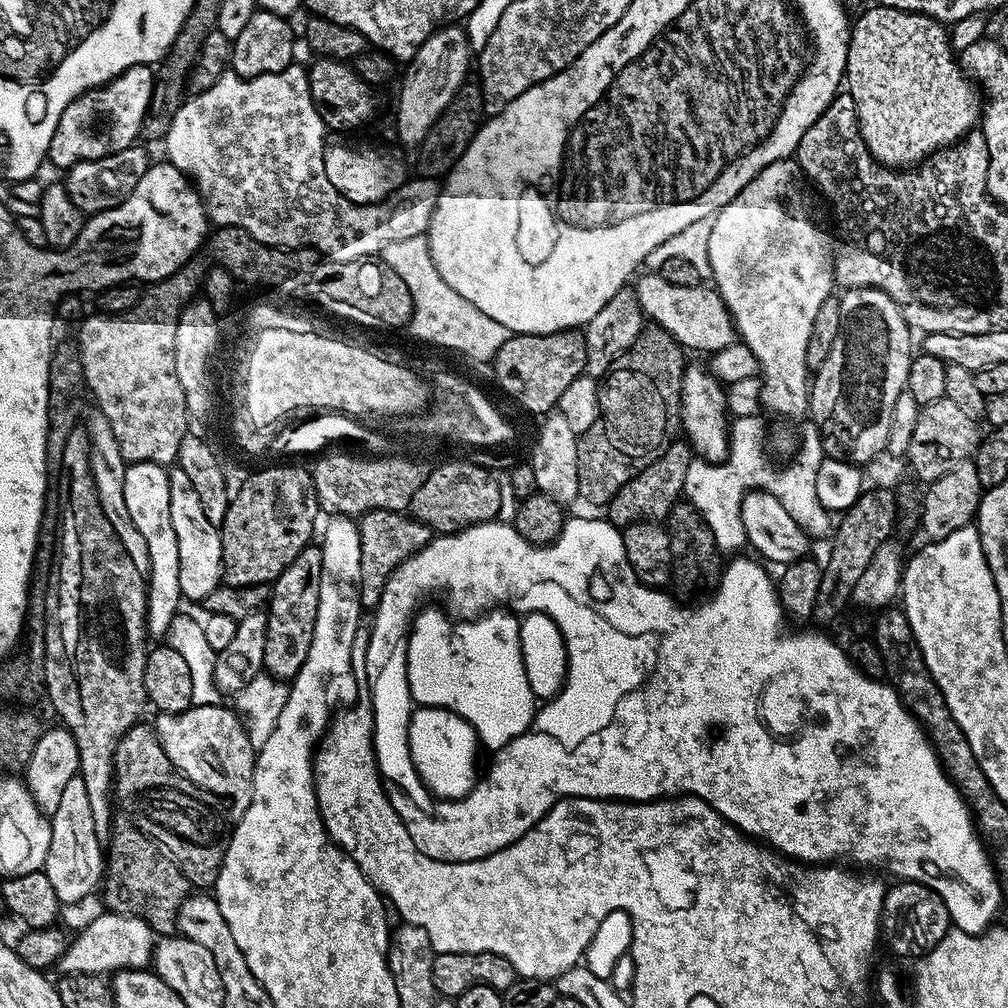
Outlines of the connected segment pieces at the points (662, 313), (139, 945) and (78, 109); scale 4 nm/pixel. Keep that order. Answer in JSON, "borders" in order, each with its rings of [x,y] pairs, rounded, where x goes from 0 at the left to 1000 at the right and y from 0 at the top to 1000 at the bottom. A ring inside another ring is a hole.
{"borders":[[[[639,272],[630,279],[631,299],[635,301],[635,309],[650,324],[661,327],[675,344],[687,349],[702,349],[709,351],[724,343],[731,336],[730,322],[722,305],[716,300],[714,291],[709,285],[701,284],[669,284],[661,280],[654,272]]],[[[104,905],[80,922],[79,930],[70,934],[69,939],[63,944],[59,959],[68,960],[68,965],[90,968],[109,962],[141,962],[150,953],[155,938],[155,925],[149,918],[136,909],[121,909]]],[[[138,63],[126,67],[104,85],[75,95],[73,101],[62,109],[62,117],[58,117],[54,137],[50,137],[47,158],[53,159],[60,169],[66,169],[82,159],[105,157],[109,153],[117,153],[117,149],[130,147],[140,138],[139,126],[149,105],[152,78],[152,68]]]]}

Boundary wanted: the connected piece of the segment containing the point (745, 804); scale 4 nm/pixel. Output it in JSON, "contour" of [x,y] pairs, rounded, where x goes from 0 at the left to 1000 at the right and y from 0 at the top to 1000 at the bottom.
{"contour":[[[583,512],[561,515],[556,532],[546,540],[522,538],[522,534],[518,534],[518,530],[514,530],[507,519],[496,519],[471,520],[457,528],[434,531],[420,546],[413,548],[406,556],[399,557],[385,572],[379,585],[379,593],[371,604],[373,612],[367,616],[369,628],[363,645],[363,681],[368,689],[371,688],[383,653],[404,653],[406,624],[409,622],[410,612],[421,599],[421,591],[444,591],[444,599],[453,612],[469,613],[493,601],[503,600],[502,597],[507,591],[516,591],[519,587],[530,586],[535,579],[544,579],[542,605],[546,613],[554,617],[554,625],[558,627],[562,645],[566,650],[566,676],[562,677],[562,685],[543,695],[538,702],[542,709],[552,710],[552,730],[548,726],[525,724],[511,731],[500,742],[490,746],[488,759],[484,762],[484,774],[477,773],[460,793],[438,797],[434,810],[428,810],[428,805],[416,802],[405,790],[398,789],[397,794],[392,795],[397,813],[401,814],[407,827],[407,835],[411,835],[413,842],[423,847],[423,851],[447,857],[482,851],[494,843],[505,841],[511,833],[518,831],[518,827],[525,825],[555,794],[562,794],[565,790],[640,798],[643,794],[670,792],[678,788],[699,794],[716,813],[725,815],[739,829],[757,835],[775,850],[785,851],[802,859],[813,859],[818,855],[837,855],[833,853],[839,852],[840,849],[845,849],[849,857],[889,857],[889,865],[897,875],[904,875],[909,879],[918,877],[937,892],[936,900],[940,900],[939,908],[951,924],[963,929],[980,924],[985,916],[984,908],[992,901],[992,873],[988,870],[990,862],[968,823],[959,794],[940,773],[921,730],[893,695],[893,689],[889,688],[888,683],[877,675],[865,675],[852,667],[845,660],[840,646],[836,642],[832,643],[823,632],[816,631],[813,627],[778,627],[780,612],[774,599],[774,590],[770,587],[767,572],[766,575],[762,572],[763,564],[753,555],[723,555],[714,568],[714,578],[703,590],[707,591],[695,599],[688,600],[688,603],[678,603],[670,595],[670,590],[662,591],[662,586],[645,583],[631,572],[621,554],[621,546],[615,533],[616,525],[612,521],[604,520],[602,515],[586,516]]]}

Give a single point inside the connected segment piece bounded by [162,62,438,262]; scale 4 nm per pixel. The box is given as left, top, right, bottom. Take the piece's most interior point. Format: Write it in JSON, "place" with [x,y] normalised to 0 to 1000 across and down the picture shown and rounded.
{"place":[262,172]}

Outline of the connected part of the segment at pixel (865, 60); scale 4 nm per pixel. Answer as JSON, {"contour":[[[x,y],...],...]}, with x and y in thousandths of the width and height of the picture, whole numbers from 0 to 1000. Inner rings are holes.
{"contour":[[[859,8],[850,20],[848,17],[841,34],[837,66],[839,91],[849,102],[853,135],[865,158],[878,167],[897,169],[912,164],[935,147],[944,146],[965,130],[974,115],[974,99],[950,63],[941,40],[941,29],[932,20],[890,8]]]}

